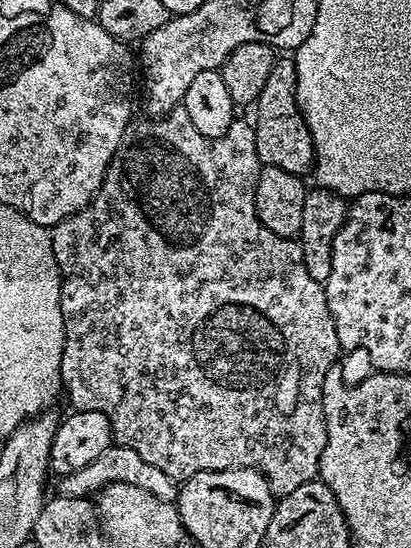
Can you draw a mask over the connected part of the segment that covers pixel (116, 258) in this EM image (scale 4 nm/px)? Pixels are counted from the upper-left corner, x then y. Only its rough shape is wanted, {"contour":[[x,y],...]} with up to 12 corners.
{"contour":[[254,126],[127,128],[50,232],[64,396],[175,482],[318,476],[340,355]]}

